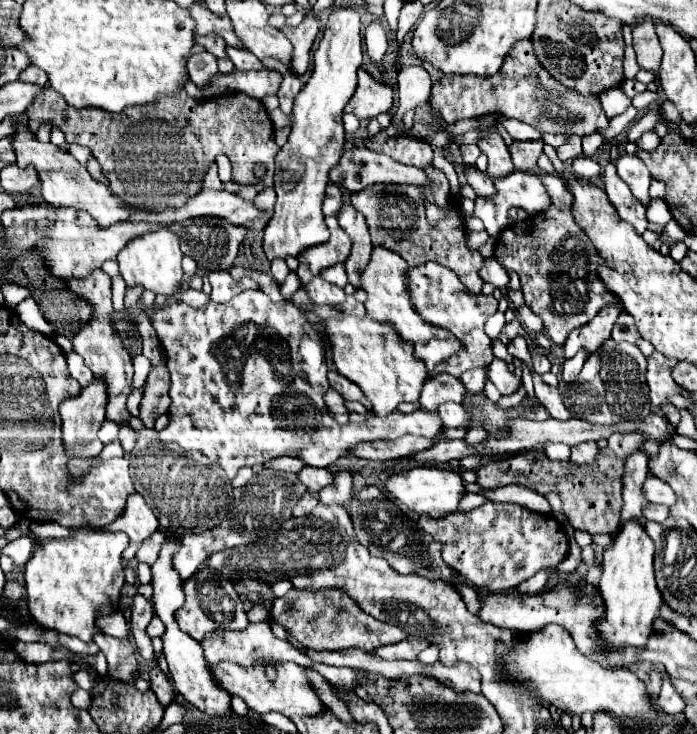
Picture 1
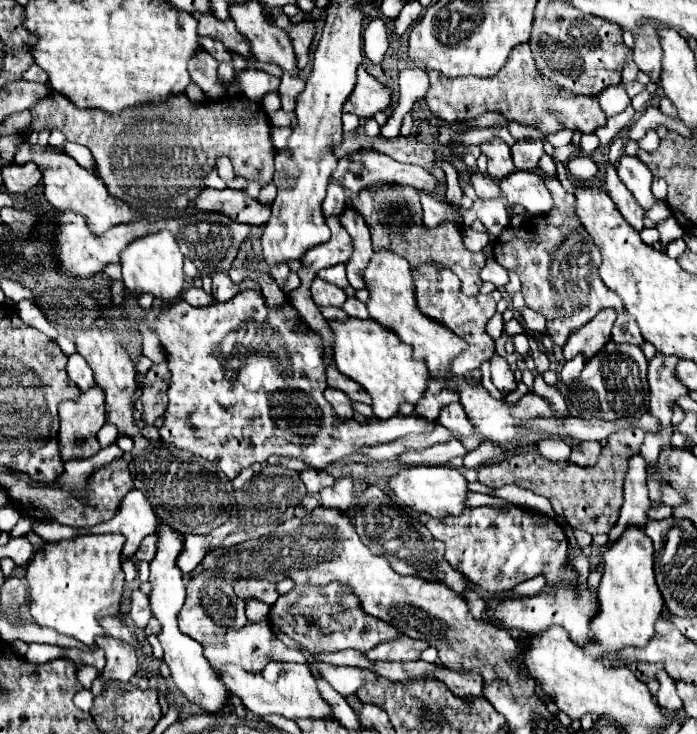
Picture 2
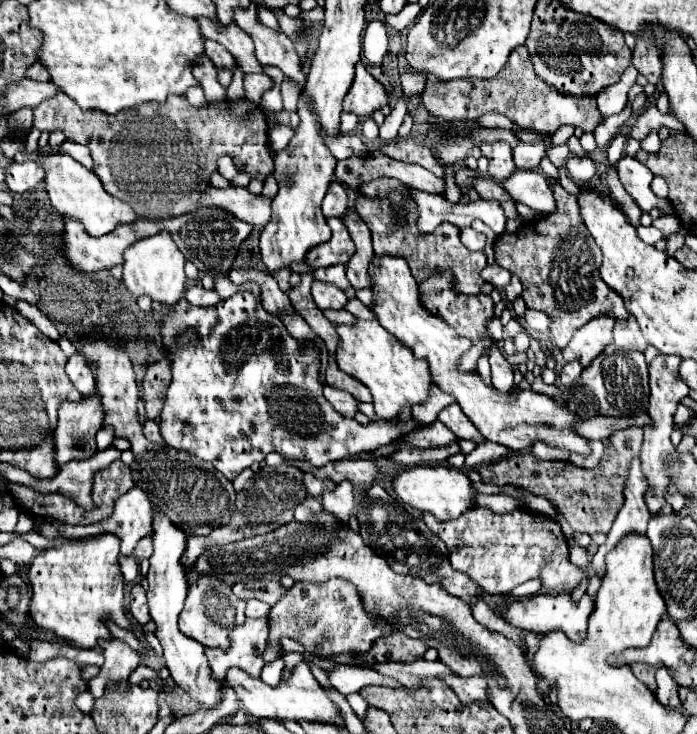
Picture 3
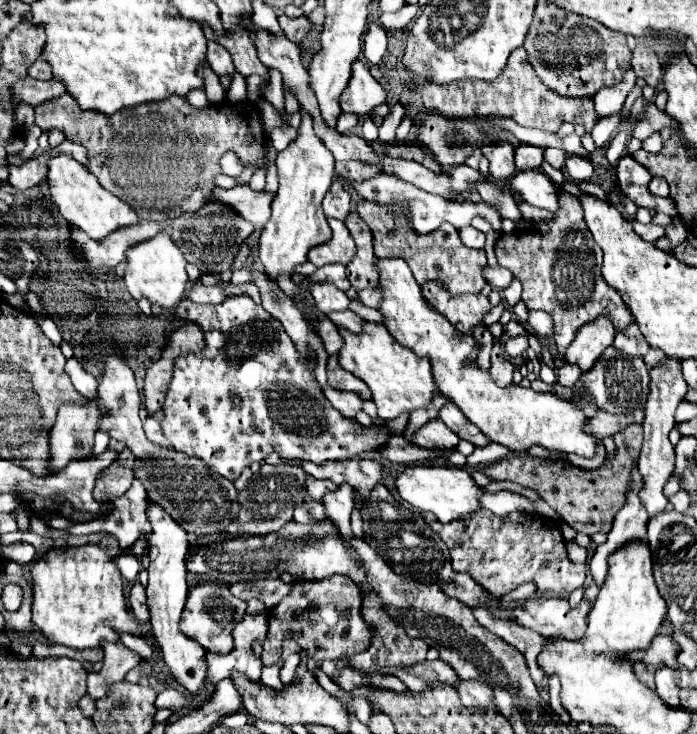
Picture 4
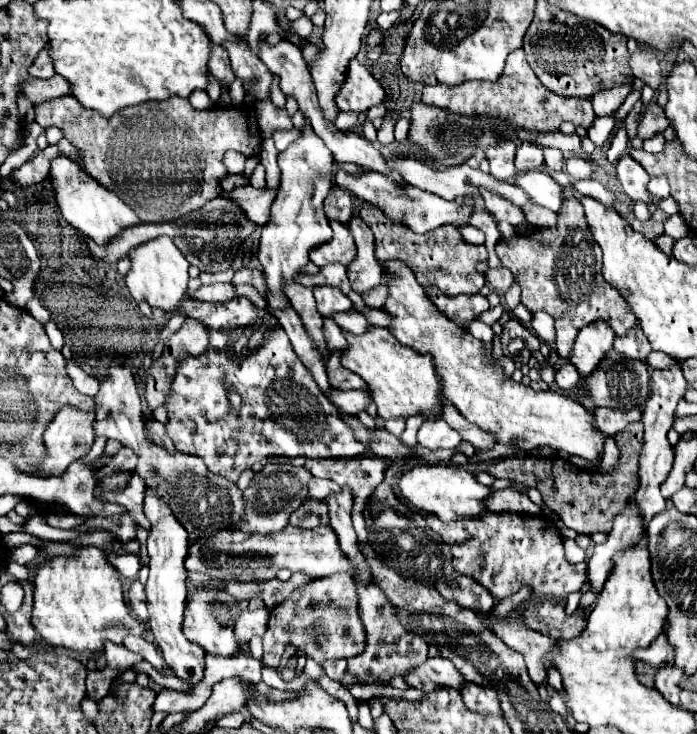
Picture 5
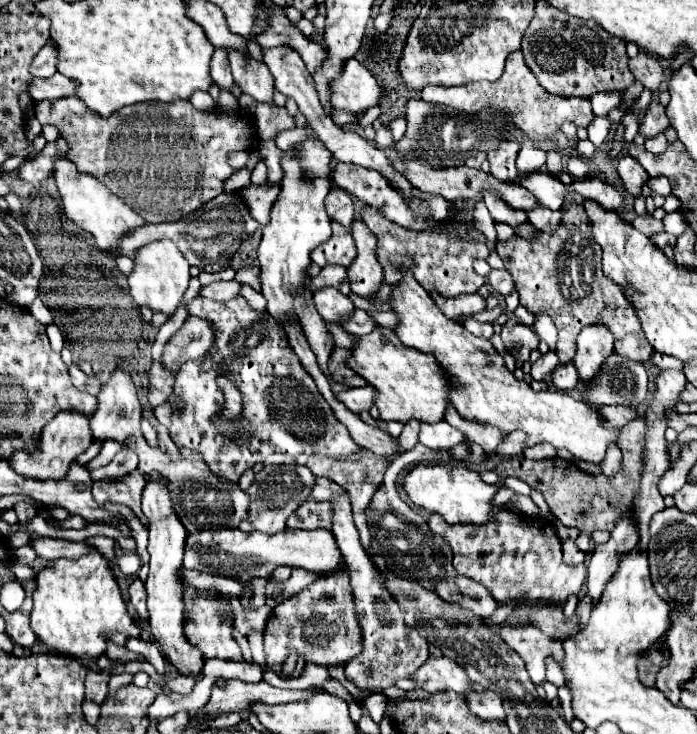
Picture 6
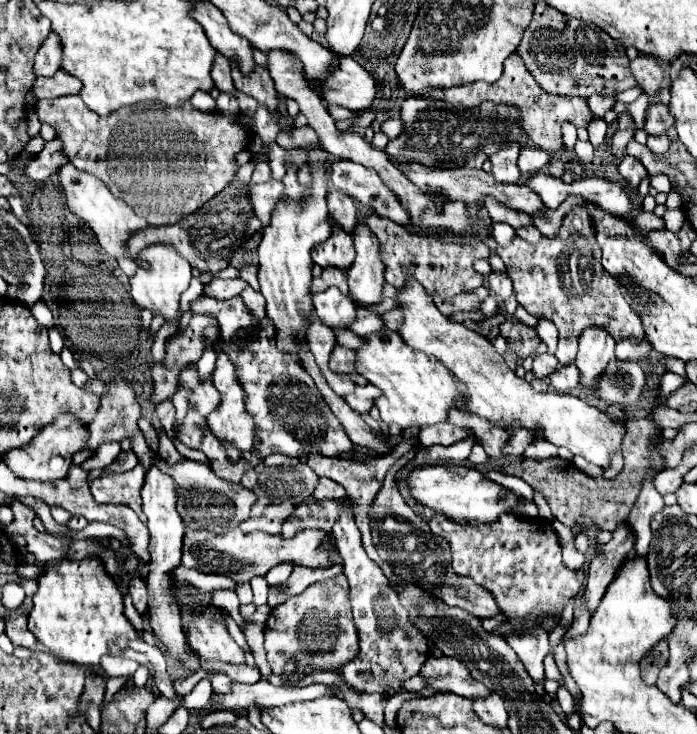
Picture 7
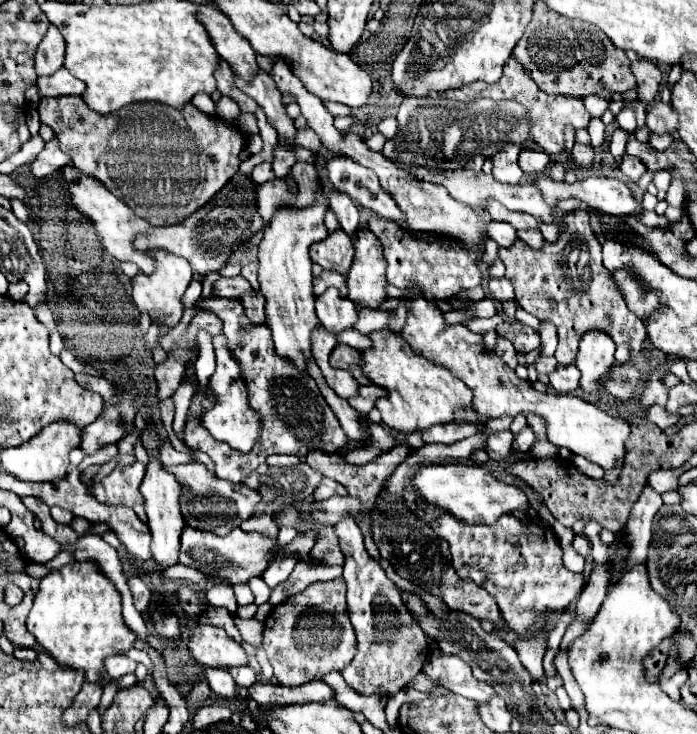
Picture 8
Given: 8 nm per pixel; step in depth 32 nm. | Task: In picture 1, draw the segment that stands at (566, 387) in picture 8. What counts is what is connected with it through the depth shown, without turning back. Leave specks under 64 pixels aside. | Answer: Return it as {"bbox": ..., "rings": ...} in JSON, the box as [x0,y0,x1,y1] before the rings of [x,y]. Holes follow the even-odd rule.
{"bbox":[562,350,588,382],"rings":[[[582,350],[582,352],[578,352],[574,358],[570,358],[570,360],[566,360],[564,362],[564,366],[562,366],[562,380],[564,382],[572,382],[572,380],[576,380],[576,376],[580,374],[580,370],[582,370],[582,366],[584,366],[584,362],[586,362],[586,358],[588,358],[588,354]]]}

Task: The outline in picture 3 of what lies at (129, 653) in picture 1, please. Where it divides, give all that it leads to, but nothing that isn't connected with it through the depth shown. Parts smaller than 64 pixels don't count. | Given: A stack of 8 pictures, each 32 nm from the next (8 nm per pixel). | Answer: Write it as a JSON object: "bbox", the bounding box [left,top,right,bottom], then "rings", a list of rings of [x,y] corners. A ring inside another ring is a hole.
{"bbox":[88,640,140,698],"rings":[[[100,640],[104,650],[104,664],[100,674],[88,680],[88,692],[94,698],[100,698],[110,682],[122,682],[128,674],[140,665],[140,656],[133,649],[128,648],[122,640]]]}

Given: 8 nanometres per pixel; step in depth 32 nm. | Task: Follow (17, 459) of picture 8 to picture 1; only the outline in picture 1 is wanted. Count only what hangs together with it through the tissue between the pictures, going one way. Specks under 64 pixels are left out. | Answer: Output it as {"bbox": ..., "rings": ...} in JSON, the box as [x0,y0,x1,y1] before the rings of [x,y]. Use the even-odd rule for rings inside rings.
{"bbox":[60,380,106,458],"rings":[[[94,380],[88,388],[84,388],[76,398],[68,398],[60,404],[60,416],[62,416],[62,436],[64,436],[64,448],[68,458],[92,458],[98,456],[104,448],[98,440],[96,432],[100,430],[104,418],[106,418],[106,388],[100,384],[100,380]]]}

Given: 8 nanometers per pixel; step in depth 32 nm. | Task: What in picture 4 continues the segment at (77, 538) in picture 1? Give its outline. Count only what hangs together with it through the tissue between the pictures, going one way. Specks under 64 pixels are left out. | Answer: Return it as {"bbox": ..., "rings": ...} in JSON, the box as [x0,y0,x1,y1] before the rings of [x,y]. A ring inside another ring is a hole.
{"bbox":[30,536,144,650],"rings":[[[108,536],[102,544],[86,544],[80,548],[68,548],[66,552],[48,552],[44,558],[36,560],[30,574],[32,574],[32,622],[38,632],[46,638],[48,644],[62,644],[74,650],[86,648],[100,648],[102,636],[106,628],[122,628],[124,632],[144,632],[144,626],[132,616],[126,606],[124,592],[122,592],[122,574],[112,564],[112,558],[118,554],[118,540]]]}

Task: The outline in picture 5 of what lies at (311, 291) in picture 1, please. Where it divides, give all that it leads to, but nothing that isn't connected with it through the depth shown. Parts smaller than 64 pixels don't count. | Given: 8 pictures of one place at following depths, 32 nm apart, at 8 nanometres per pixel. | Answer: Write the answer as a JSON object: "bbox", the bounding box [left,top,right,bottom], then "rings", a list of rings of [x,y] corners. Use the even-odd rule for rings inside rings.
{"bbox":[314,286,352,318],"rings":[[[318,286],[318,288],[314,288],[314,298],[316,298],[316,304],[318,304],[318,312],[324,318],[332,318],[336,312],[350,312],[352,310],[350,298],[344,296],[334,286]]]}

